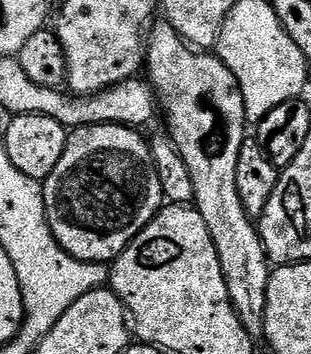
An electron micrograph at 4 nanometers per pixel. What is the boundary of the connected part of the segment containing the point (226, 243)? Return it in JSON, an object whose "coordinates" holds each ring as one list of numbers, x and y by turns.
{"coordinates":[[168,22,155,23,148,32,146,46,145,71,150,71,148,83,154,89,161,111,166,112,166,124,170,127,169,139,174,141,178,153,188,166,188,174,192,174,194,183,194,204,208,226,208,234,212,234,216,254,220,258,220,270,224,274,224,282,228,286,230,300,234,303,236,314,252,338,263,335,266,299,268,298,268,282,272,271,271,261,262,244,262,233,259,225,244,210,240,202,240,190,236,188,238,163,242,144,248,138,248,121,244,94,228,66,219,60,217,55,206,50,195,50,187,44,182,36]]}

